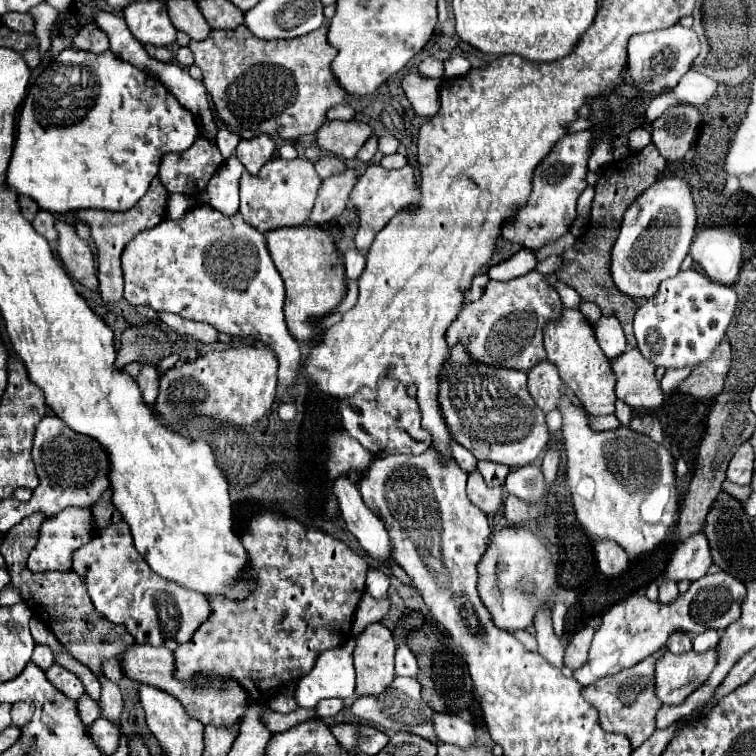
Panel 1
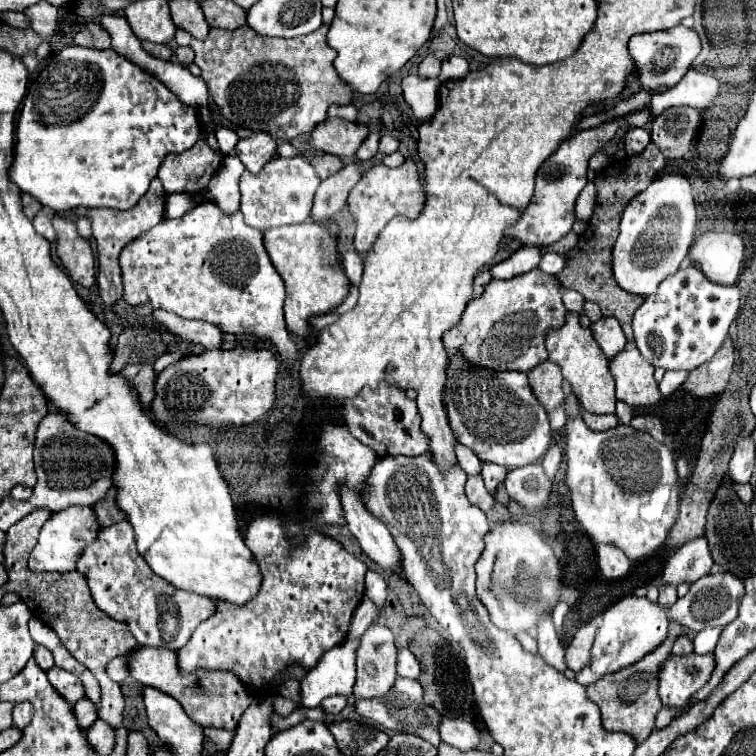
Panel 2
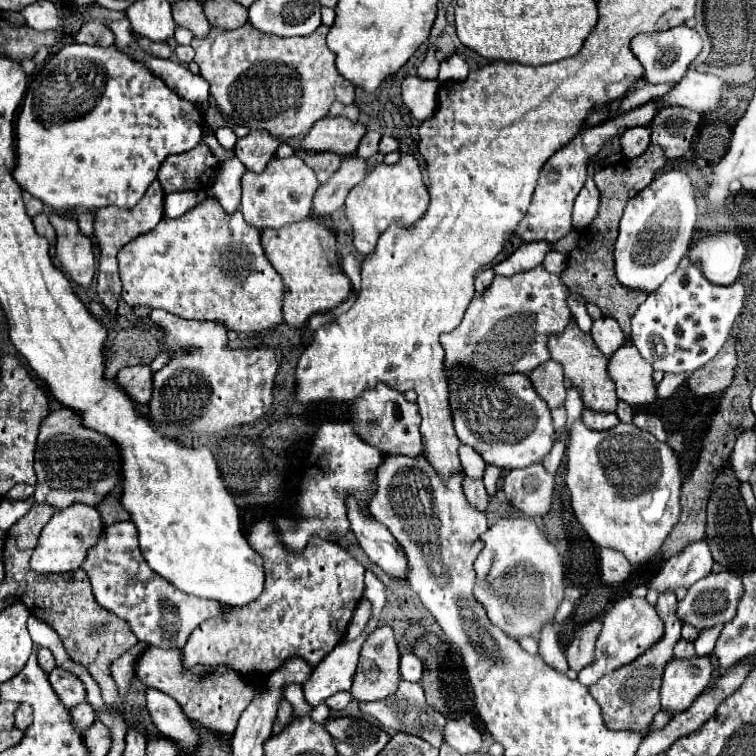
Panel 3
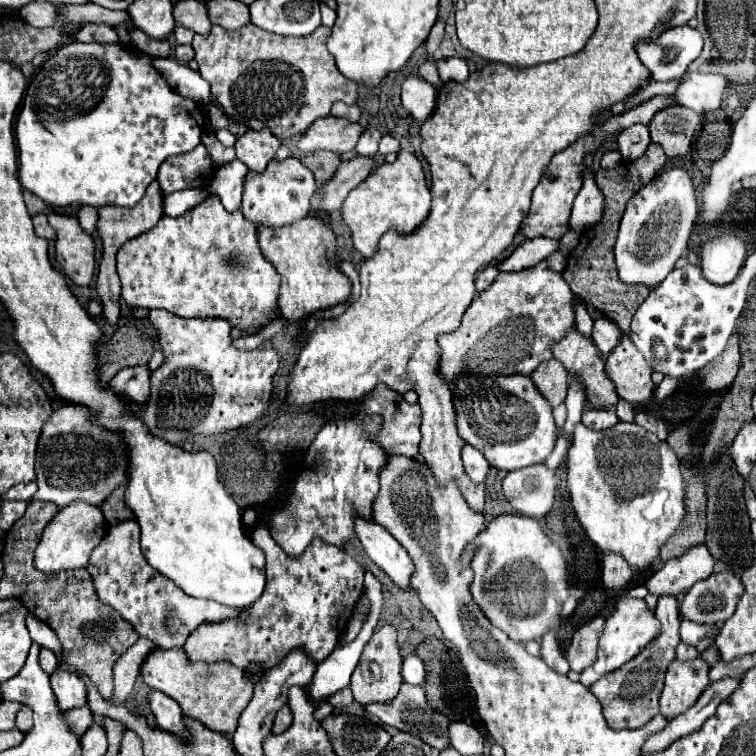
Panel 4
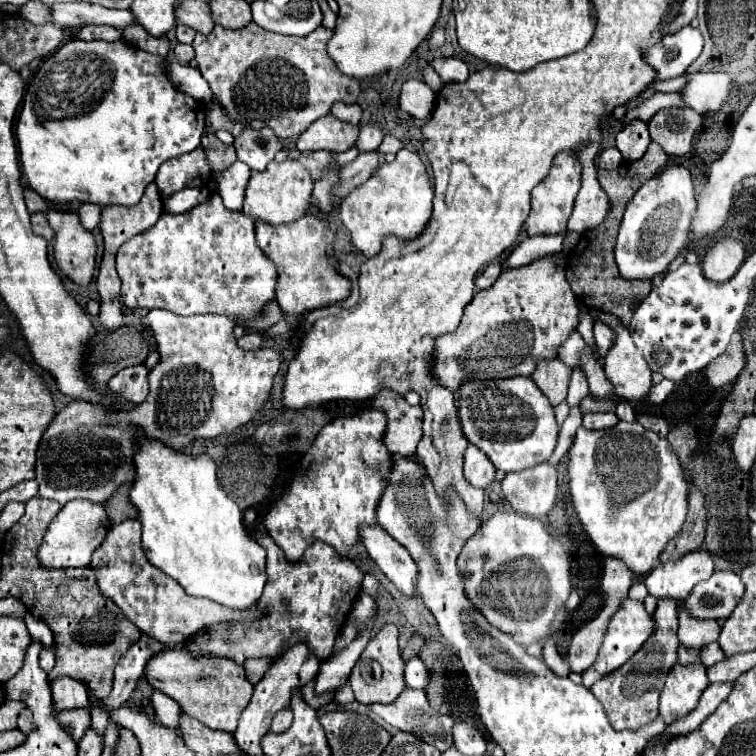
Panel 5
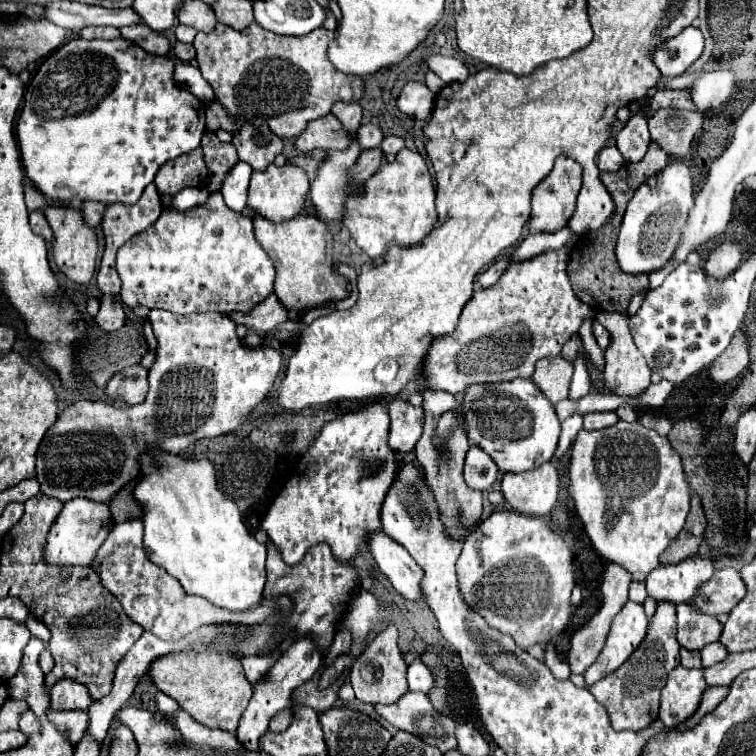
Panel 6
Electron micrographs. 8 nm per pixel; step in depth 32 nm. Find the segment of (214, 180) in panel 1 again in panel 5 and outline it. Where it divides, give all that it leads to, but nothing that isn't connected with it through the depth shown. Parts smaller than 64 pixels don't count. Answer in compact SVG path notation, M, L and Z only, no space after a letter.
M236 160L216 180L216 192L220 192L220 196L224 194L224 198L228 198L228 200L224 200L224 206L228 210L236 210L236 212L242 210L248 178L250 178L250 166L240 162L240 160Z

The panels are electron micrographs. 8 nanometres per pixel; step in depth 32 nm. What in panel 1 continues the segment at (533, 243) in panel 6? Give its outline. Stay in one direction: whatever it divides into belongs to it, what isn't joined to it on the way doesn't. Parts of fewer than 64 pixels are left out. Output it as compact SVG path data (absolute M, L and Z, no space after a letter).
M522 248L520 252L516 252L512 258L496 264L496 266L490 266L488 268L488 276L492 280L512 280L516 276L522 276L530 270L534 270L538 264L536 260L536 250L530 250L530 248Z

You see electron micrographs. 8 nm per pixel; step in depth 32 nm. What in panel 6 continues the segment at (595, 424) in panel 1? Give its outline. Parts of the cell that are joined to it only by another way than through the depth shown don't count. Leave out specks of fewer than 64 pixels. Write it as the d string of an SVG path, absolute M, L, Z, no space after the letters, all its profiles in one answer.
M594 412L584 416L584 430L602 430L608 426L614 426L618 422L618 416L614 412Z

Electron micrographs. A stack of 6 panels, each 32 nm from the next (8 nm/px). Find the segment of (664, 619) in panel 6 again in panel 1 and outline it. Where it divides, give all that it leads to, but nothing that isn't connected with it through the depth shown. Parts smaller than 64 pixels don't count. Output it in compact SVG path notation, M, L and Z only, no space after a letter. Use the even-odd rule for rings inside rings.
M662 580L662 584L660 584L660 602L662 604L670 604L670 602L674 602L678 598L678 588L676 588L676 582L664 582ZM660 648L652 656L644 658L632 668L622 670L620 674L600 678L598 682L584 688L584 696L590 698L592 706L596 706L600 716L600 726L608 732L620 732L626 734L634 748L638 748L644 740L650 738L650 734L656 730L656 712L660 710L662 702L656 698L656 678L654 678L654 666L656 662L668 652L668 648Z

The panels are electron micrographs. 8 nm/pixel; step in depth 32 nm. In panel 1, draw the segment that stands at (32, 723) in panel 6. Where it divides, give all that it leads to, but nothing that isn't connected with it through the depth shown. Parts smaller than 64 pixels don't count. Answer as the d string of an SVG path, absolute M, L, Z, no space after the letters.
M28 700L26 702L16 702L12 706L12 724L16 724L18 728L26 726L32 718L32 710L34 710L32 702L28 702Z

